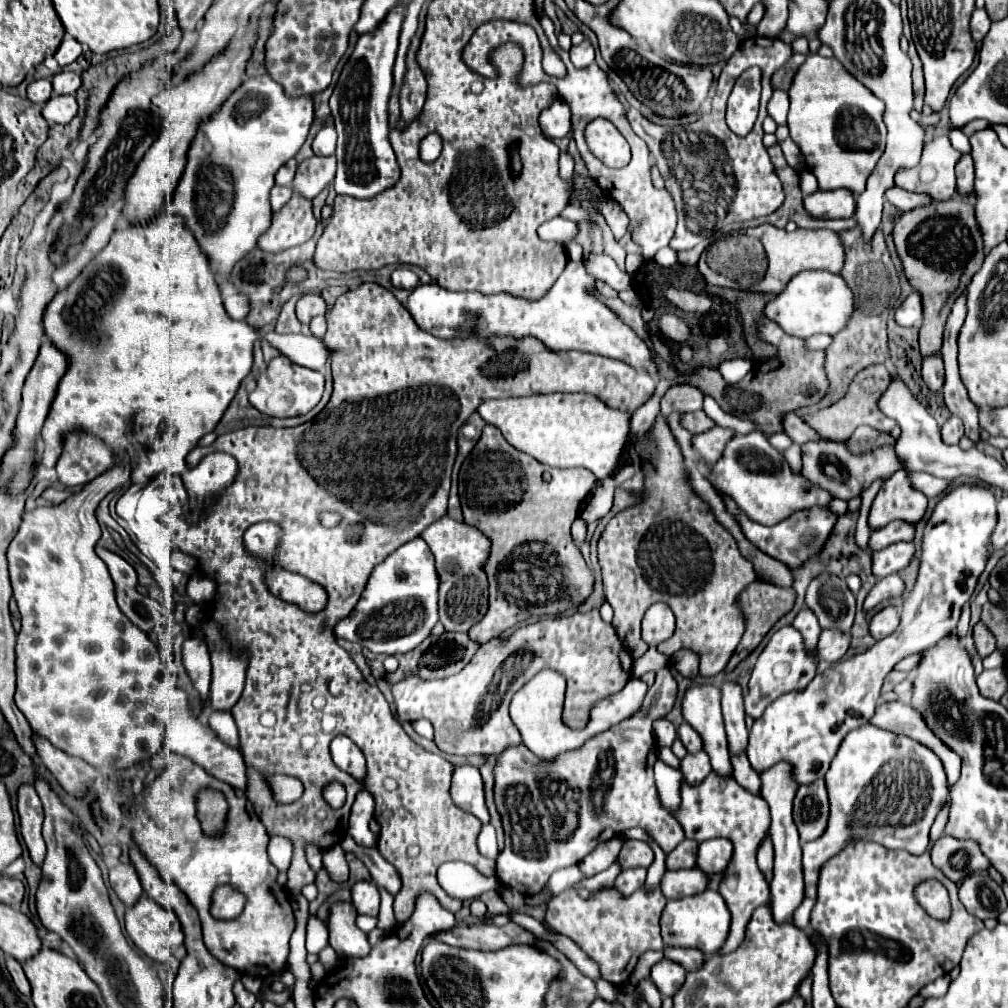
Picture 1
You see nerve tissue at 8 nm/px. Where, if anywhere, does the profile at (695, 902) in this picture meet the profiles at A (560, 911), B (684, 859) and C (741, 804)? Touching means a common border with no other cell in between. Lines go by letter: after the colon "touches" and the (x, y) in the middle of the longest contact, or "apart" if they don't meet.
A: touches (659, 924)
B: apart
C: touches (730, 917)

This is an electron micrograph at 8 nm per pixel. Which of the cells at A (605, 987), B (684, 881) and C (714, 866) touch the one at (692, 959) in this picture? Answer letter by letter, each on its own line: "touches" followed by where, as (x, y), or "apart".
A: apart
B: apart
C: apart

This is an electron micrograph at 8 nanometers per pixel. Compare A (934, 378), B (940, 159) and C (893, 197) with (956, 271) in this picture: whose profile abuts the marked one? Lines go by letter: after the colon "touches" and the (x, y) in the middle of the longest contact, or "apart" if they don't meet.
A: touches (930, 354)
B: touches (944, 200)
C: touches (916, 207)

